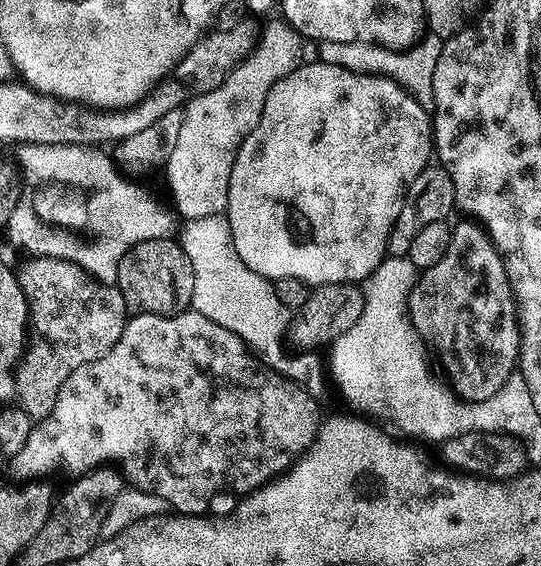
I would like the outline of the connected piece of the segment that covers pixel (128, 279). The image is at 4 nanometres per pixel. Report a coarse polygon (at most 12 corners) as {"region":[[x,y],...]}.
{"region":[[144,240],[117,269],[128,313],[191,308],[194,270],[179,242]]}

